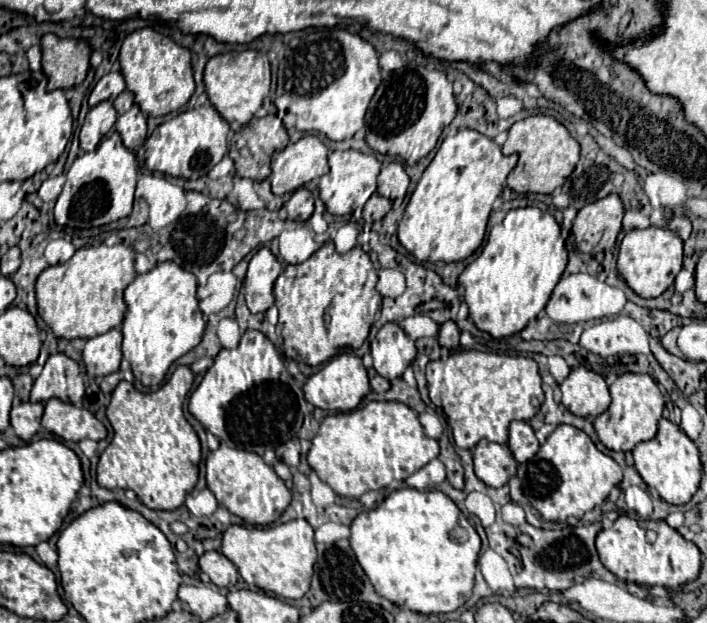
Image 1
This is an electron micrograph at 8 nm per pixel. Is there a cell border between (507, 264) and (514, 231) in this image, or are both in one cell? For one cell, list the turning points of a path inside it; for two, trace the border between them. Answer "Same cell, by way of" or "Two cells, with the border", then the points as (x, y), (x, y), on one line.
Same cell, by way of (510, 248)

